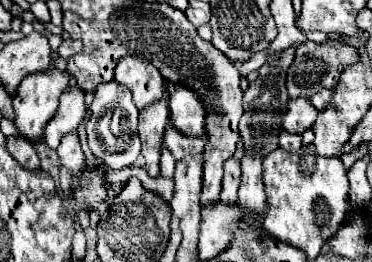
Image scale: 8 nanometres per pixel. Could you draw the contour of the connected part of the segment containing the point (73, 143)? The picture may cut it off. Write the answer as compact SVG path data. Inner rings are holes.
M70 132L62 138L62 144L58 146L58 156L62 160L62 166L66 166L66 170L74 176L74 172L78 172L78 168L82 168L82 160L84 154L82 154L82 148L80 148L80 140L78 140L78 134L76 132Z

